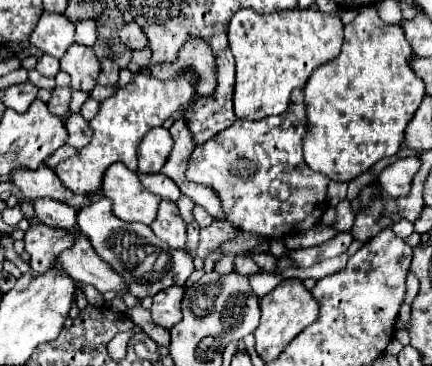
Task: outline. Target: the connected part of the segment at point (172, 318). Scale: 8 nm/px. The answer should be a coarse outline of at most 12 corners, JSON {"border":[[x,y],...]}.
{"border":[[170,286],[152,304],[152,320],[166,330],[182,320],[182,286]]}

